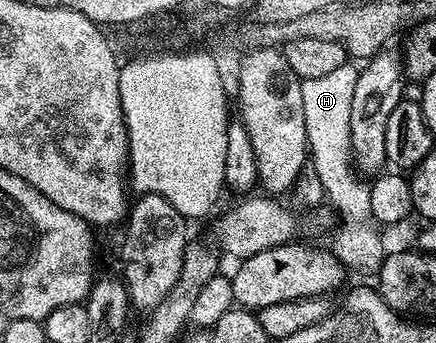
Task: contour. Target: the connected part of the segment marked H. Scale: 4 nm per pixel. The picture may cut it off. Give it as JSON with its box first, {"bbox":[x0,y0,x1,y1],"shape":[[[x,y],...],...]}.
{"bbox":[302,63,387,271],"shape":[[[351,63],[335,69],[334,72],[327,73],[326,76],[315,77],[302,80],[303,89],[303,115],[304,124],[307,128],[309,145],[309,161],[314,165],[325,191],[325,199],[334,209],[334,212],[341,217],[342,222],[336,229],[329,250],[336,257],[341,265],[348,270],[360,271],[366,265],[375,261],[380,261],[387,254],[387,247],[384,247],[380,235],[377,233],[378,226],[371,213],[370,189],[358,178],[360,176],[353,170],[352,151],[350,149],[350,115],[352,94],[355,91],[355,81],[357,80],[358,68]]]}

